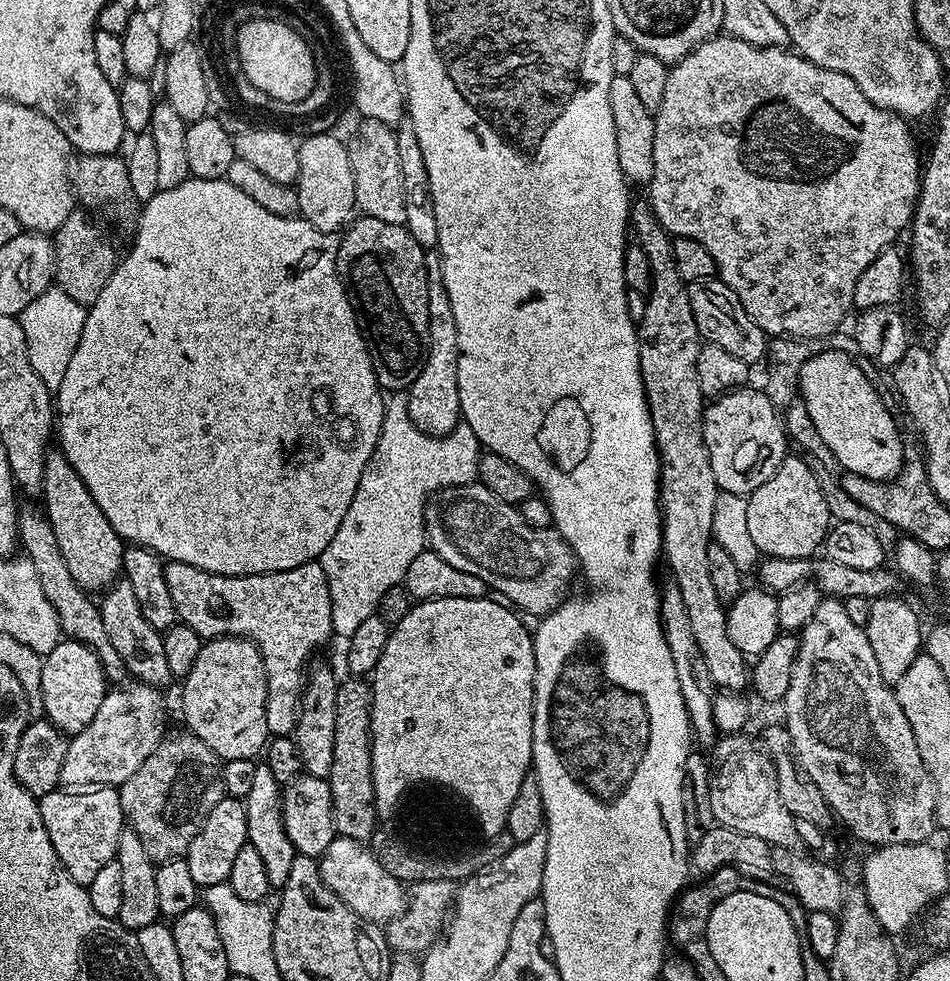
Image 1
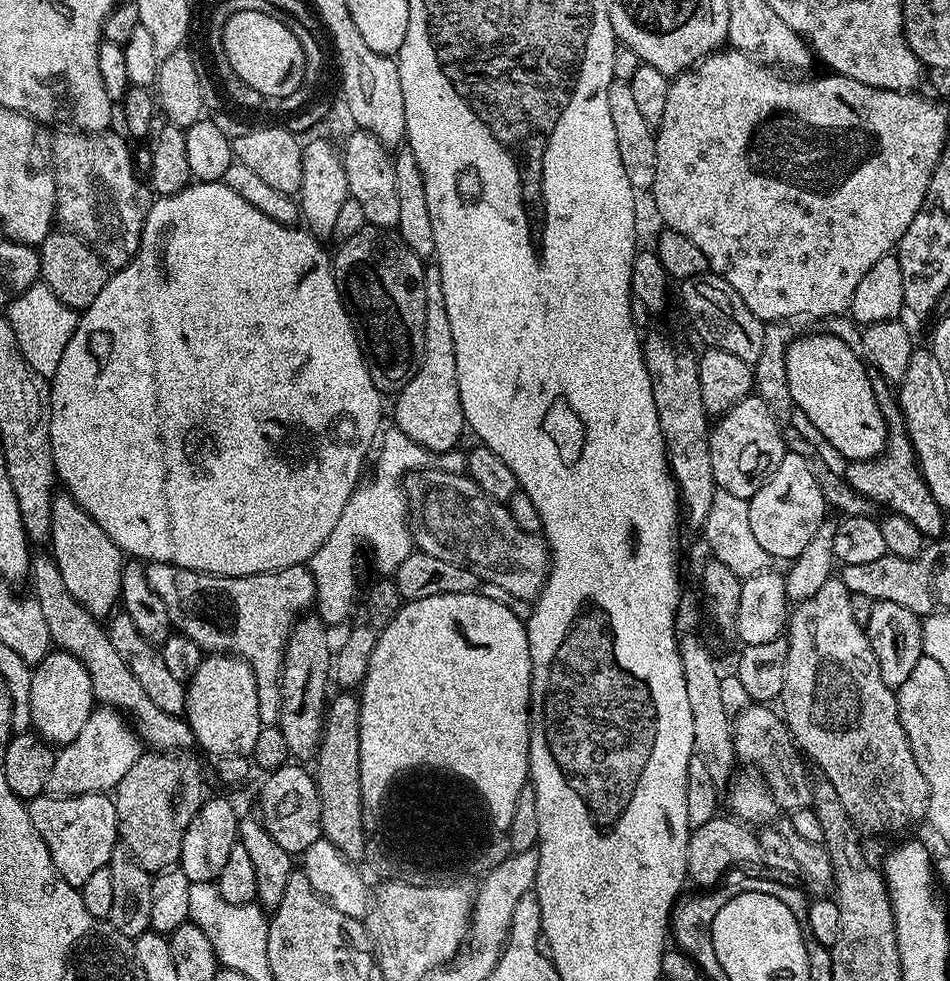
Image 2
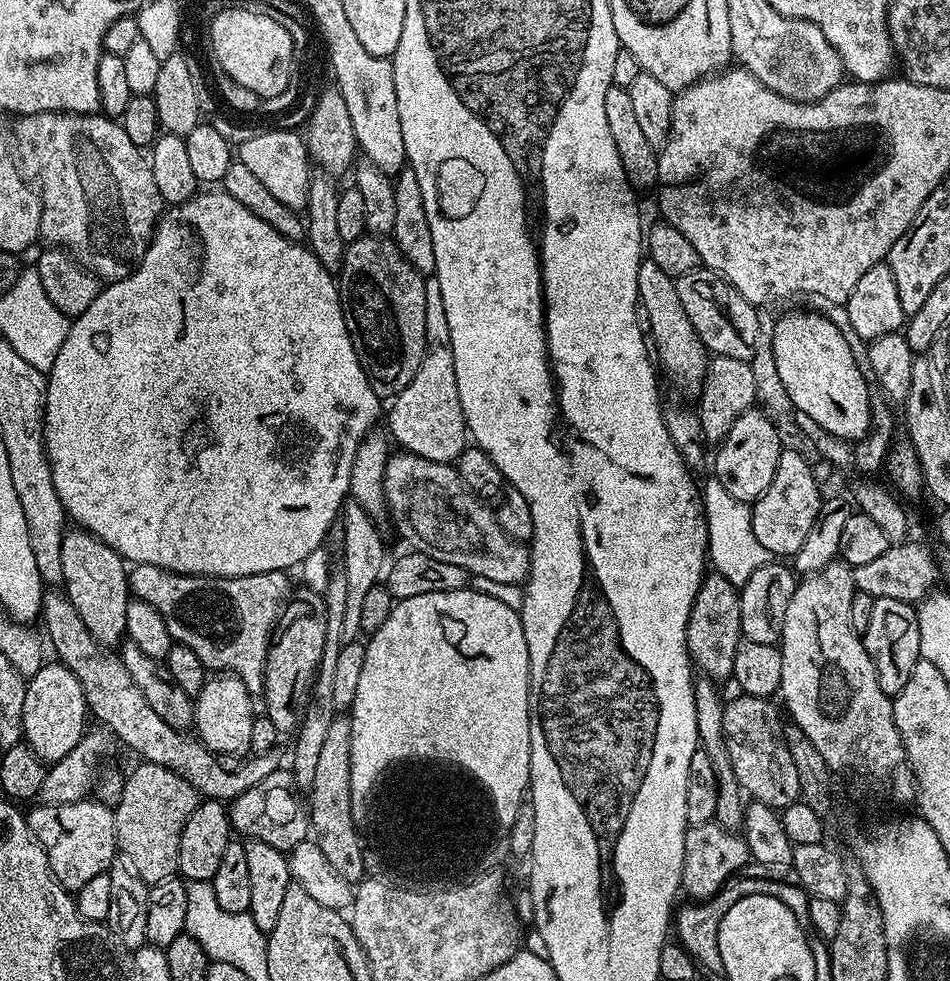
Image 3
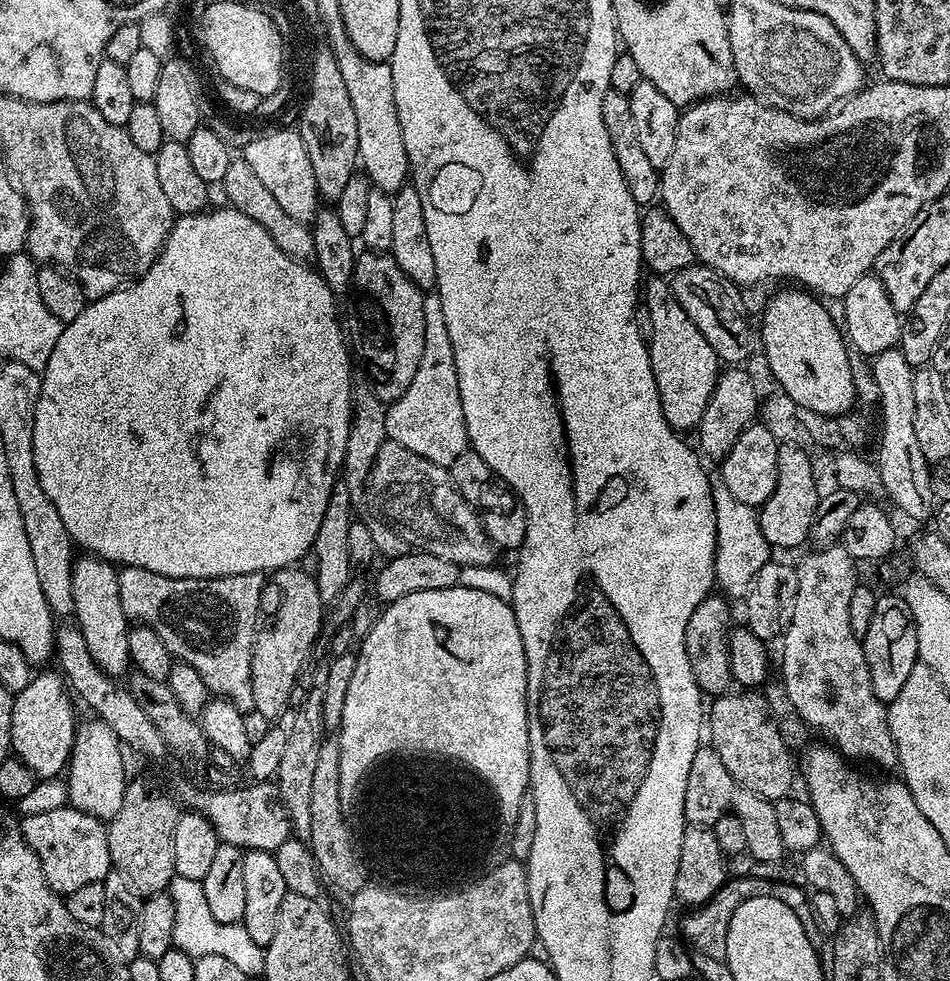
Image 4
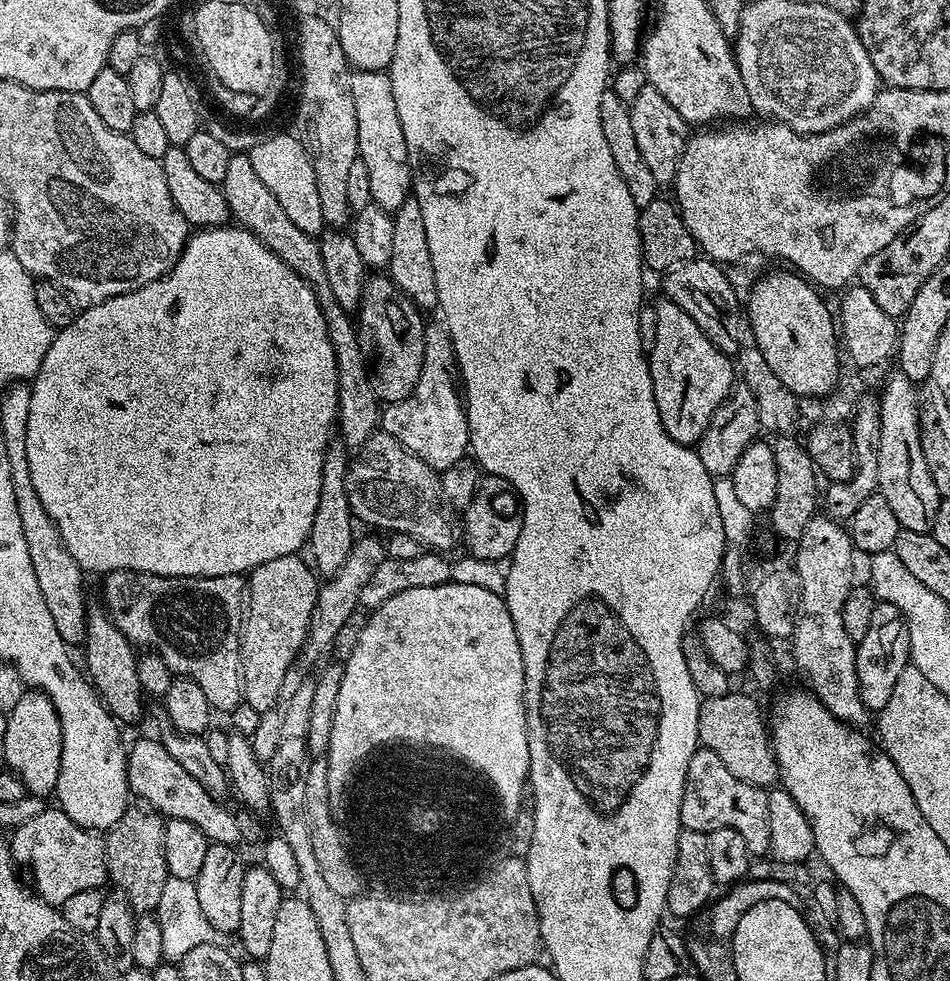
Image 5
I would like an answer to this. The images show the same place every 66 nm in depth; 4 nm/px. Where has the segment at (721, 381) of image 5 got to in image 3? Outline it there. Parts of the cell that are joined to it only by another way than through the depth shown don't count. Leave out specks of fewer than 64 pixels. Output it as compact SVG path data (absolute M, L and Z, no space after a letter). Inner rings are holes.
M648 266L640 274L640 299L642 306L650 310L650 343L652 345L652 357L656 359L656 373L660 376L661 385L692 414L699 413L700 408L706 402L709 378L718 362L715 352L710 350L710 342L702 338L698 326L694 326L694 318L690 318L690 310L682 306L682 298L678 298L676 281L667 276L662 270Z

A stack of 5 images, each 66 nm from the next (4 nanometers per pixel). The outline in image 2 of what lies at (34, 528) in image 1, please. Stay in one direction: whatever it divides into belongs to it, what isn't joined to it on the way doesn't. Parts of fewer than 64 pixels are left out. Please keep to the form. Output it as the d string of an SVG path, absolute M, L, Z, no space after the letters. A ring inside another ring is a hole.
M33 555L30 560L30 581L32 580L31 595L42 606L42 618L46 618L46 626L52 635L52 643L59 651L74 654L74 658L78 658L86 666L86 670L90 674L90 686L92 687L92 695L101 705L116 709L117 712L130 718L131 723L136 729L137 736L149 749L157 752L179 752L188 750L196 744L196 739L192 733L192 727L188 724L187 719L183 715L171 716L162 710L158 710L158 706L154 706L154 702L150 702L146 690L142 690L138 678L134 678L134 674L130 674L130 666L126 666L126 662L122 662L122 658L118 654L118 650L114 650L108 637L108 629L97 617L90 614L90 610L86 610L86 606L82 606L82 602L78 602L78 598L74 598L74 594L70 594L70 590L66 590L66 582L62 582L62 573L58 570L55 560L51 555L44 556Z

